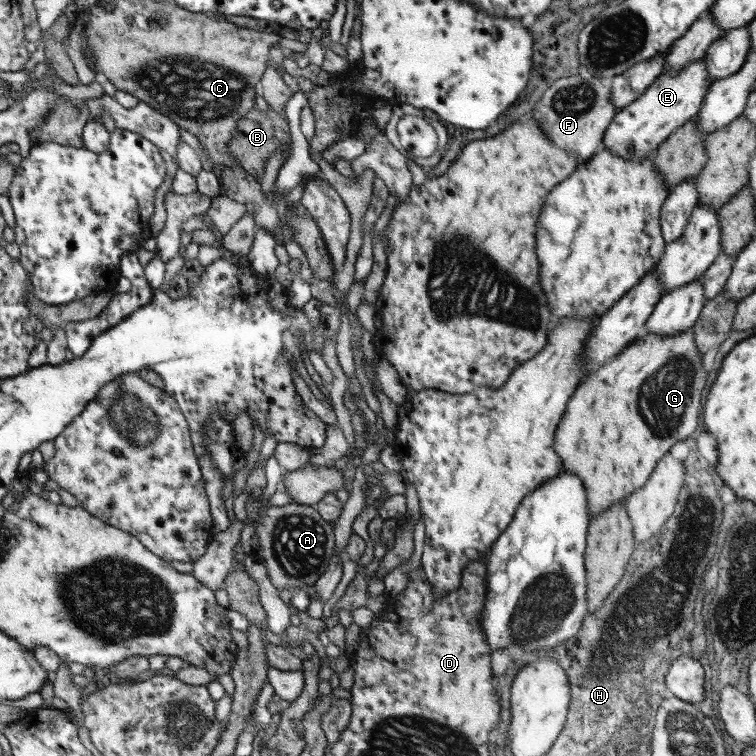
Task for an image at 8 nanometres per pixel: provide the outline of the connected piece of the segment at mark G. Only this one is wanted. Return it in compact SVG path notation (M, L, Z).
M688 328L688 330L683 330L679 334L653 334L648 332L648 334L639 335L638 338L630 341L619 354L612 356L601 368L591 372L576 386L567 401L559 425L555 429L552 447L559 457L560 468L566 470L566 472L572 472L581 481L585 491L589 519L597 516L600 512L604 512L612 504L624 500L634 490L641 488L652 473L653 467L664 457L669 448L675 444L675 441L683 441L695 430L695 427L697 427L697 414L699 414L699 398L701 398L701 390L703 390L703 384L705 384L705 378L707 378L706 374L703 371L701 356L695 348L692 329Z

